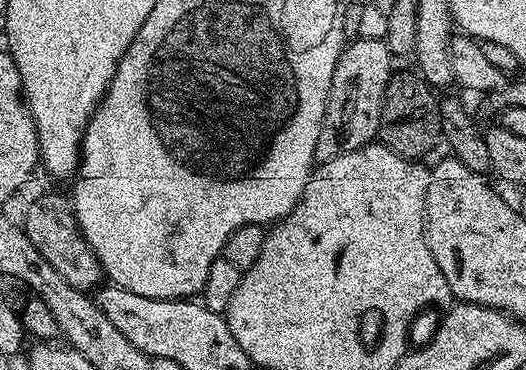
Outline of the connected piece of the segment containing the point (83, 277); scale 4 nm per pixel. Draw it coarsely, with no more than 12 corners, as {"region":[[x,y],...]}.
{"region":[[69,200],[24,211],[30,245],[79,291],[105,278]]}

